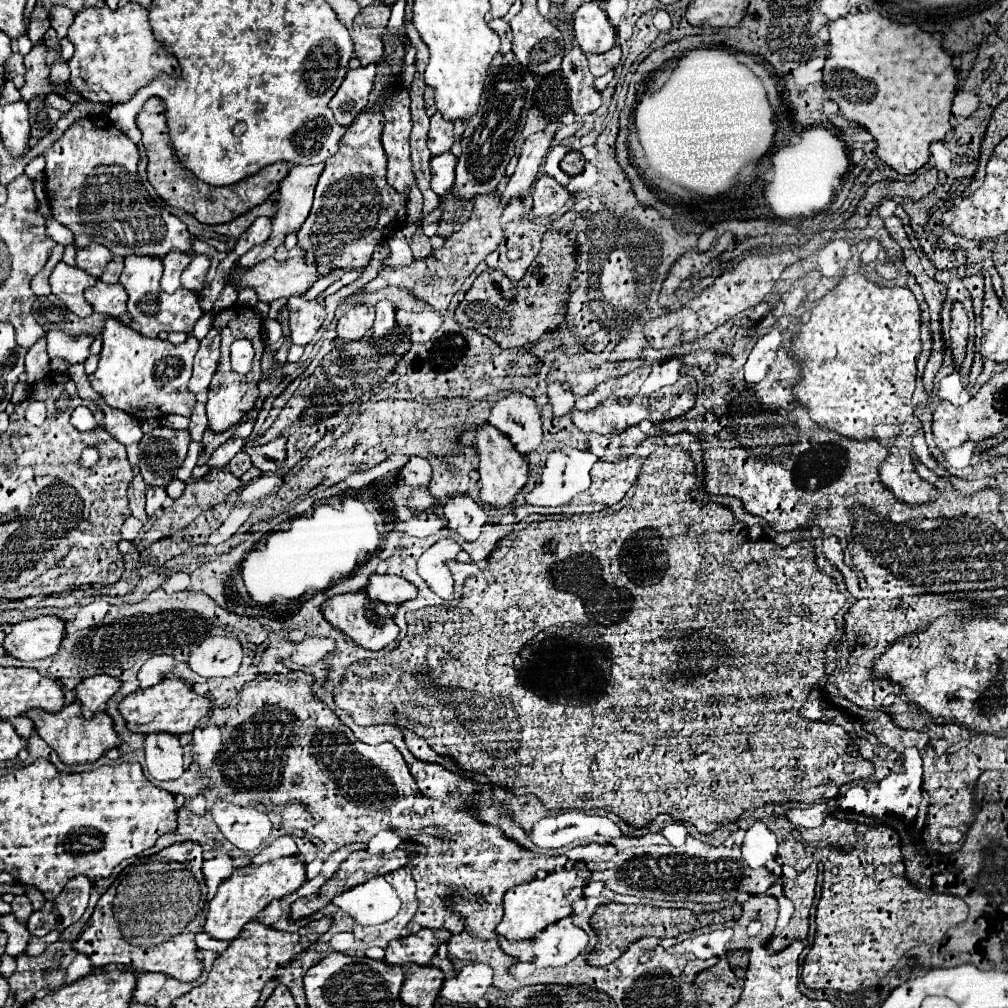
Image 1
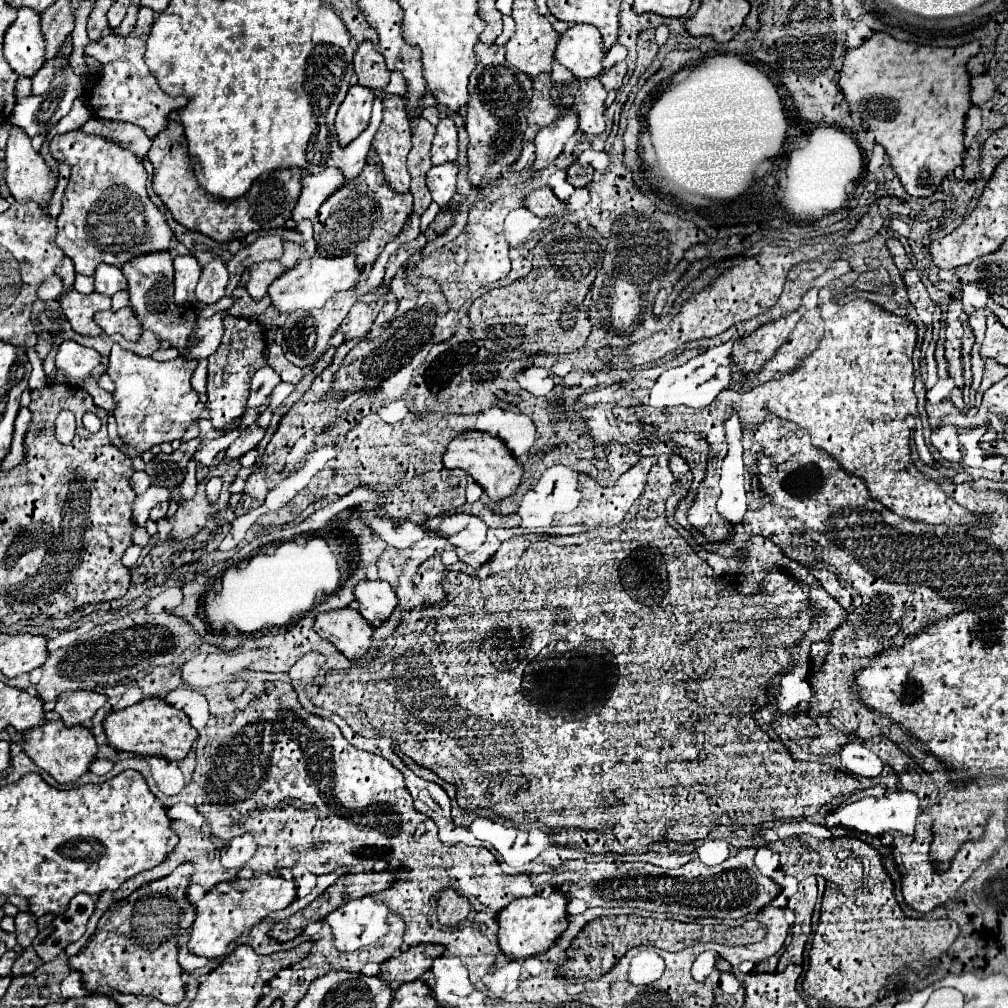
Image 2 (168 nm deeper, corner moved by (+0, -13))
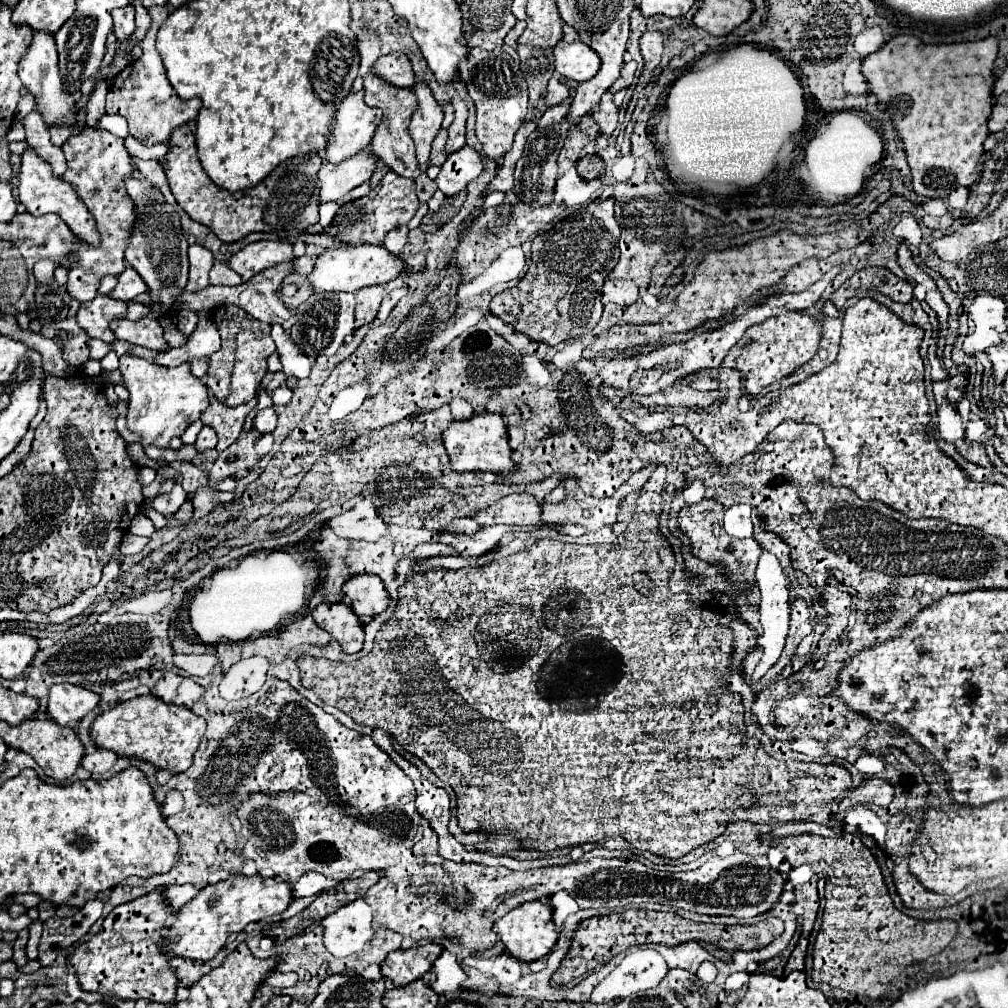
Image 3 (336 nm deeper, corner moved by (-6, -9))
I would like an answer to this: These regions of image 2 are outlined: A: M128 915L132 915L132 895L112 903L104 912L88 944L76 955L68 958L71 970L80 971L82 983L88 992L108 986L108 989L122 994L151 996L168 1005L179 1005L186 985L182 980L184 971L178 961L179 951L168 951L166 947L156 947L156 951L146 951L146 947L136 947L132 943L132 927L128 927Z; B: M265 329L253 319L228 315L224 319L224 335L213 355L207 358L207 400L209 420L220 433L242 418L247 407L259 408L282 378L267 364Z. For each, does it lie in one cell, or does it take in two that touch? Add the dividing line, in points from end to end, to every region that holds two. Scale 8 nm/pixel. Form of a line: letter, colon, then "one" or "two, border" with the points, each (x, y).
A: one
B: two, border (267, 364), (250, 380), (247, 406)

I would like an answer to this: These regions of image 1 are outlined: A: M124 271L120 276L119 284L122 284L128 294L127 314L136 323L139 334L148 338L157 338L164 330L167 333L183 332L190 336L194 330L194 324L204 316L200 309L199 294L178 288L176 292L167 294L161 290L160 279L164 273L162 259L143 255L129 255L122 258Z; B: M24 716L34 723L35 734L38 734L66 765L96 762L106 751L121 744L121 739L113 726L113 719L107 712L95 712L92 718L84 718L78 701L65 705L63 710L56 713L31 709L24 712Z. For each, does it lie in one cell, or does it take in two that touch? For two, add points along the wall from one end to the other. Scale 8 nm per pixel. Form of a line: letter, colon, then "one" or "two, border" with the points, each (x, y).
A: one
B: one

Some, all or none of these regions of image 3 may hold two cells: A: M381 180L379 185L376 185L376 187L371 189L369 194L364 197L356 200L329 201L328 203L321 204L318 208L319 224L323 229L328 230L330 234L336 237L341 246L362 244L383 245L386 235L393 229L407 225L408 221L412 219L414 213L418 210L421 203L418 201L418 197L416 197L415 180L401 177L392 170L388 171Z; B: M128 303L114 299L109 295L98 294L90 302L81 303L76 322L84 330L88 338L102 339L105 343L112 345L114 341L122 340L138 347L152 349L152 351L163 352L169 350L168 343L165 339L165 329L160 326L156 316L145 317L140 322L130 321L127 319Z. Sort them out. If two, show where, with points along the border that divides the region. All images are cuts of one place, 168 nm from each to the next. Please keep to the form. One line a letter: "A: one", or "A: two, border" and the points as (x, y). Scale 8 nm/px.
A: two, border (344, 201), (335, 213), (328, 229)
B: two, border (126, 318), (115, 319), (109, 325), (116, 339)

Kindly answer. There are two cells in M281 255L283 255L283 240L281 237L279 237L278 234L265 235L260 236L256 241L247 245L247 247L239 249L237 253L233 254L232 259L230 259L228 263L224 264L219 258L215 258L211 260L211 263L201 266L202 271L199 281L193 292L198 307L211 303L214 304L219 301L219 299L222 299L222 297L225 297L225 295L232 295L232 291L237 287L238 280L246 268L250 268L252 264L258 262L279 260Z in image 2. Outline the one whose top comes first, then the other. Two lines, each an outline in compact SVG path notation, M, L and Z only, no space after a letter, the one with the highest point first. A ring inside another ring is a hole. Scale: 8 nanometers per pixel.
M278 234L260 236L247 247L239 249L226 264L229 281L225 288L225 295L232 295L238 280L246 268L258 262L279 260L283 255L283 240Z
M219 258L201 266L201 269L199 281L193 292L198 307L214 304L225 297L225 288L229 281L226 264Z

